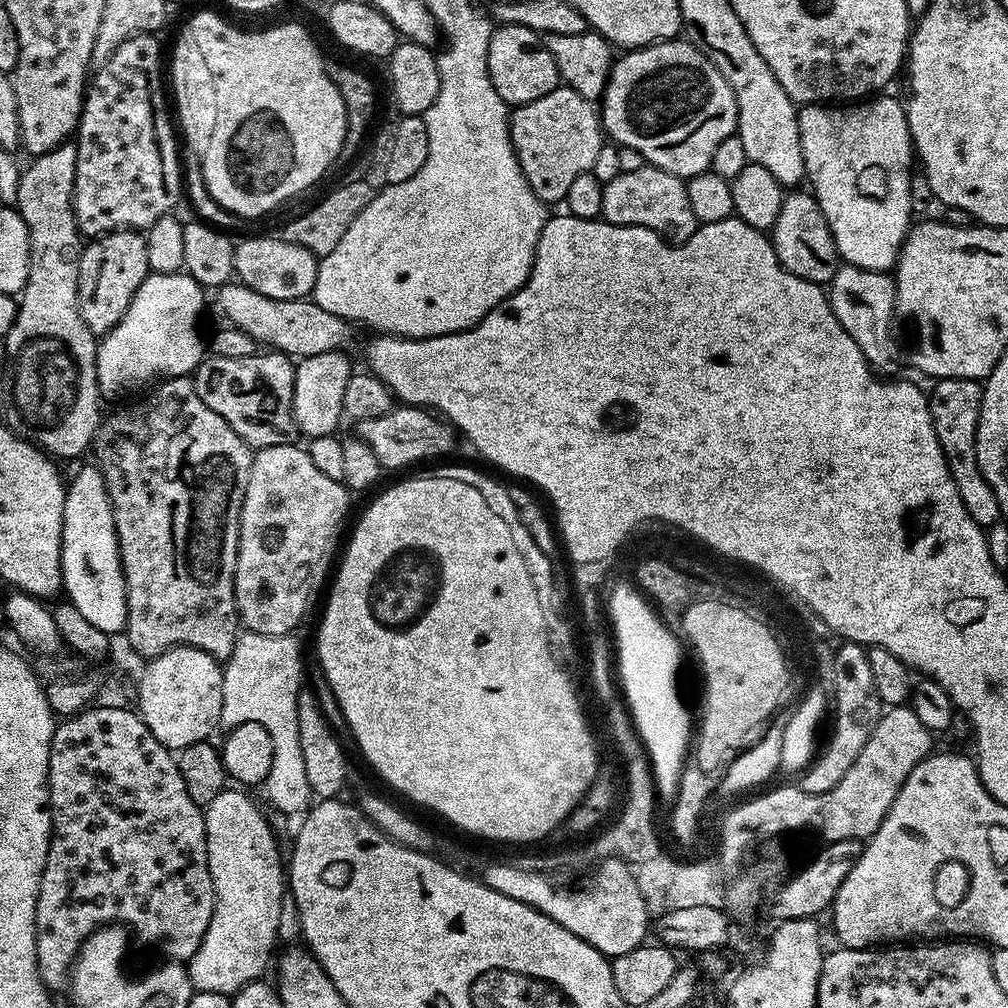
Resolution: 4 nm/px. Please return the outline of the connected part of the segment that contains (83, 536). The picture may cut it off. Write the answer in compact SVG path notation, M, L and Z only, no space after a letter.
M91 467L78 469L76 477L69 479L66 484L60 547L63 591L66 593L67 603L78 606L86 622L98 626L98 630L103 632L120 634L124 632L128 617L120 547L116 537L112 503L104 479L99 467Z

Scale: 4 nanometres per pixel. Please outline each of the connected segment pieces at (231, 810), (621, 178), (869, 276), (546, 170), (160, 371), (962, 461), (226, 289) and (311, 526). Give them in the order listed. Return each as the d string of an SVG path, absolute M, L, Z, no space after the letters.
M225 790L203 809L208 835L208 865L214 882L216 905L210 918L210 926L206 926L206 934L198 950L186 964L188 977L196 992L222 994L226 997L231 997L250 981L261 979L267 968L269 971L277 951L282 902L286 895L286 864L283 859L280 861L276 836L272 833L263 810L244 793L247 791L236 791L240 792Z
M651 166L631 170L629 173L620 171L618 178L604 185L602 216L609 224L649 228L676 242L691 238L698 227L694 210L690 210L690 198L686 198L685 181L666 170Z
M841 263L826 286L826 295L834 318L838 318L842 330L854 338L854 346L862 350L869 368L881 377L891 377L896 368L896 344L891 332L892 316L897 315L895 279L887 272L862 270L853 264Z
M557 86L553 92L542 94L542 98L534 102L513 107L508 129L516 157L522 166L522 174L526 174L526 182L530 182L530 190L534 190L534 194L538 194L538 198L549 206L563 202L574 178L592 170L594 158L598 158L598 150L606 142L597 105L567 86Z
M181 270L170 274L152 272L147 276L142 286L138 286L118 326L105 332L96 345L98 386L105 401L116 400L127 392L139 393L157 382L163 382L174 376L188 376L195 373L200 361L206 356L205 341L204 344L200 341L200 311L204 308L204 295L206 295L205 289L194 277L189 276L187 271Z
M946 378L937 379L933 384L936 385L933 386L932 392L930 388L927 397L934 434L938 434L938 446L942 446L942 454L946 458L950 478L954 478L958 498L962 498L962 506L966 506L966 514L974 518L977 526L987 530L993 524L1001 523L1002 517L998 498L978 466L976 431L984 397L981 381L970 378Z
M229 282L219 289L220 308L231 327L250 334L257 345L283 352L289 358L303 358L343 349L348 340L349 321L342 316L322 310L310 298L302 300L275 300L250 290L239 282Z
M299 443L262 448L253 455L250 478L240 507L240 541L234 574L236 610L247 631L267 636L287 636L297 631L295 628L307 614L312 599L319 594L324 579L325 584L329 579L332 539L348 512L348 496L349 489L341 481L326 478L326 474L310 462L310 454Z

